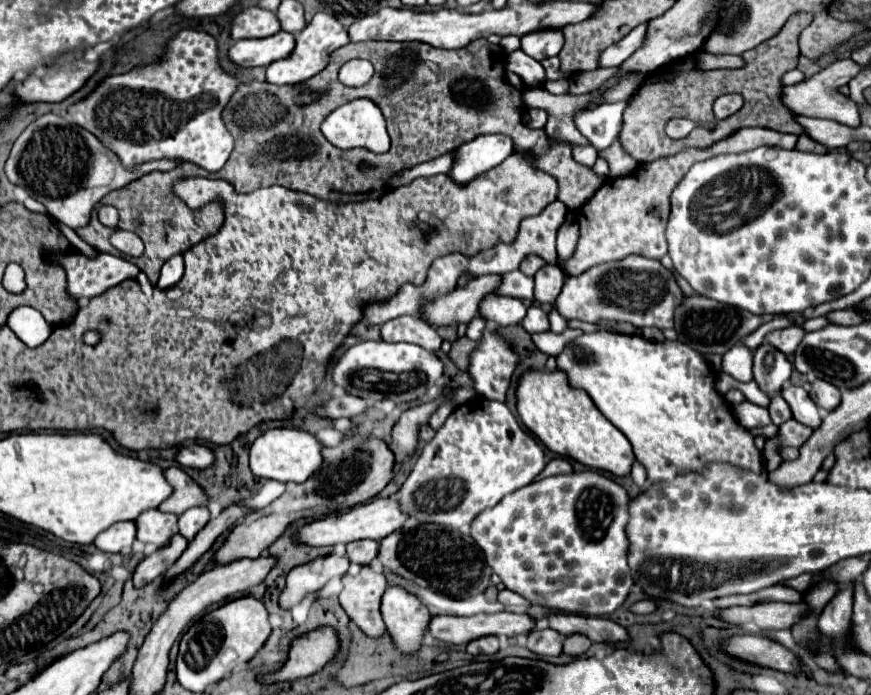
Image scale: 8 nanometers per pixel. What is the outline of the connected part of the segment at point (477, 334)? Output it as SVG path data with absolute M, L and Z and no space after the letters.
M477 315L469 323L466 330L466 336L471 340L477 341L482 337L482 333L485 327L486 320L483 317Z

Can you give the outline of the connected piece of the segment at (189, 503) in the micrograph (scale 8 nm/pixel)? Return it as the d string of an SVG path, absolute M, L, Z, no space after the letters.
M170 467L164 469L164 477L166 481L172 485L172 497L164 499L158 509L164 513L174 513L174 515L182 515L186 509L196 507L196 505L206 505L208 497L204 495L202 487L196 485L180 467Z

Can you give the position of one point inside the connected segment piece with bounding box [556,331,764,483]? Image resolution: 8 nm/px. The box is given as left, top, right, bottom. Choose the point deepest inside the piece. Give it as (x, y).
(661, 396)

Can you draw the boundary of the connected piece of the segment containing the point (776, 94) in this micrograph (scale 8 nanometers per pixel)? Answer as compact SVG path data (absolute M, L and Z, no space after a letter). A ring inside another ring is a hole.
M796 13L788 19L788 23L782 27L782 31L760 43L758 47L750 49L744 53L746 65L742 69L722 69L722 71L690 71L690 73L682 73L672 81L662 81L662 83L654 83L648 87L640 89L640 95L636 97L636 101L624 111L624 127L620 131L620 141L624 145L624 149L638 161L638 163L648 163L660 157L668 157L674 155L682 149L688 147L710 147L712 143L732 135L734 131L742 129L742 127L766 127L766 129L774 129L780 133L802 133L802 127L794 121L794 115L788 113L788 109L782 105L780 101L780 89L782 89L782 75L790 69L794 69L798 65L798 57L800 57L800 49L798 49L798 35L802 33L802 29L806 29L812 21L810 13ZM726 93L740 93L744 97L744 107L720 121L716 125L716 129L708 131L704 127L696 127L688 139L670 139L666 135L666 123L674 117L686 117L694 123L704 123L704 121L714 121L714 113L712 113L712 103L714 99L718 99L720 95Z

